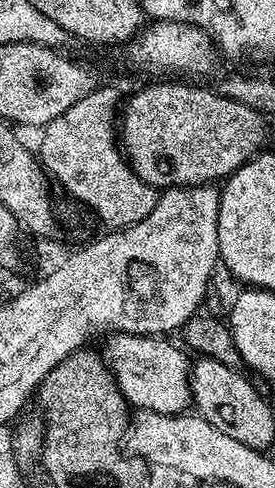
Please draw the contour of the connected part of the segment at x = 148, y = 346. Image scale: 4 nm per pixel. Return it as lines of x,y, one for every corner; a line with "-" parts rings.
111,333
107,339
107,346
101,349
101,353
128,406
170,417
188,412
192,404
192,362
187,361
188,354
178,344
175,346
171,339
163,335
138,337
136,333

